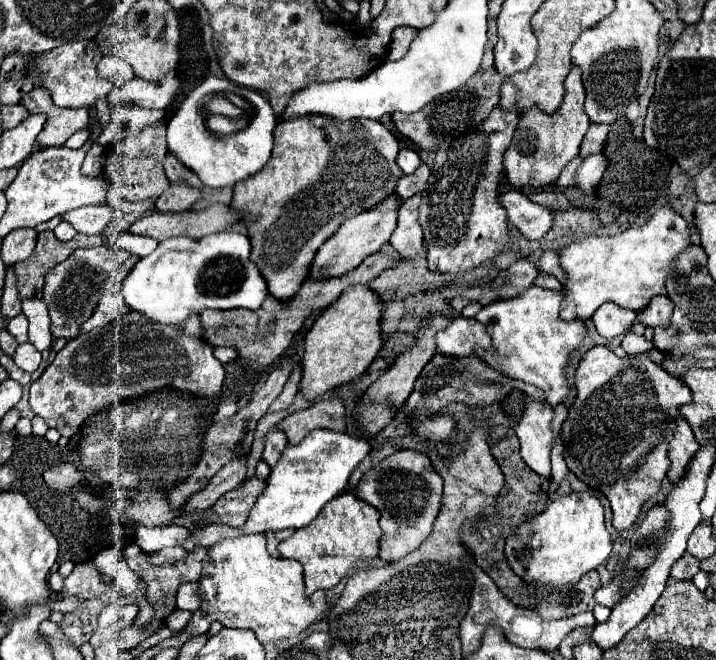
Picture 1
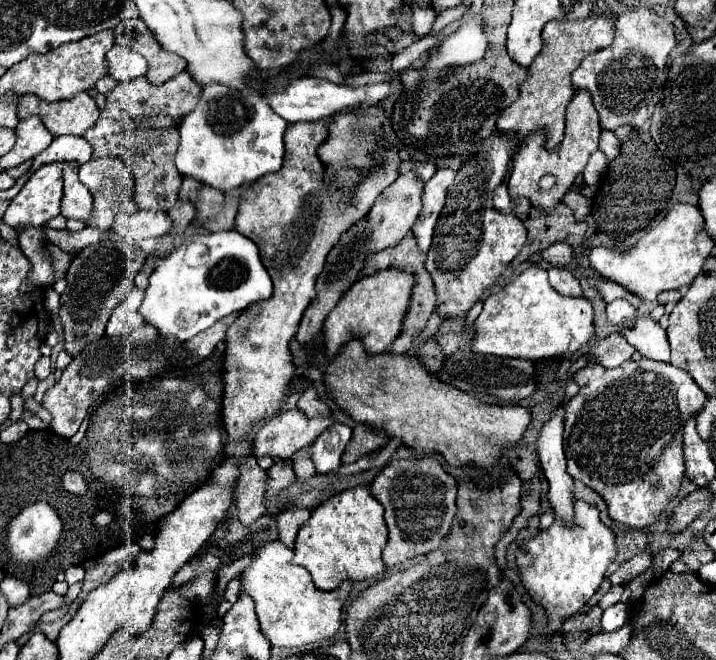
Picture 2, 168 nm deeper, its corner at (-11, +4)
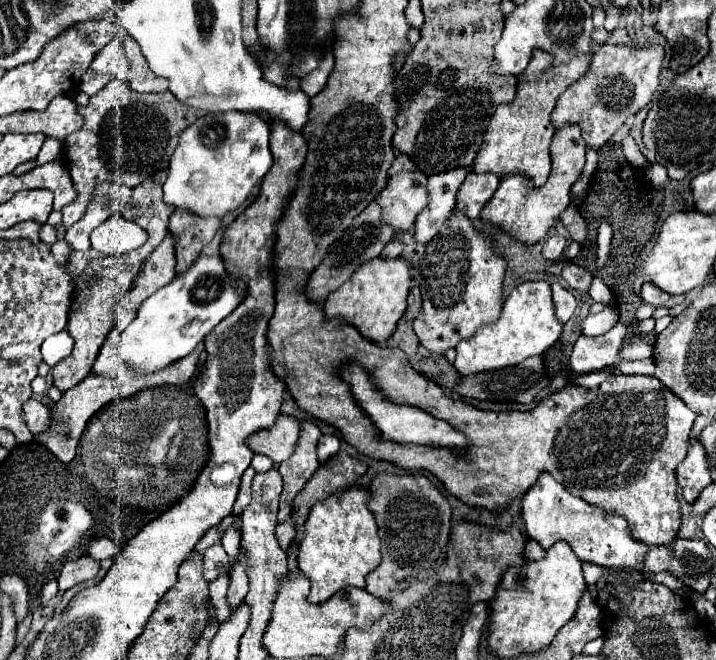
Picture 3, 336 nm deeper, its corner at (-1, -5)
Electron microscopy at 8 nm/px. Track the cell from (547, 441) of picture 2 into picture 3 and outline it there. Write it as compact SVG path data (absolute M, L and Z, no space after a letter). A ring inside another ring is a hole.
M542 474L536 484L526 492L522 500L522 514L520 514L526 534L536 540L544 550L548 550L554 542L564 540L576 552L580 560L600 564L606 568L618 570L634 570L642 578L650 580L652 574L644 572L644 558L648 544L632 538L628 532L628 522L622 516L606 514L602 508L590 506L578 496L572 496L562 484L558 484L552 474Z

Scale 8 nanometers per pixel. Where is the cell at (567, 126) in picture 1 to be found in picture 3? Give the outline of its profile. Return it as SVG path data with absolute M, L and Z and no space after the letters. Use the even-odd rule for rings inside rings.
M566 126L556 130L552 140L552 170L546 184L542 188L534 188L532 182L524 176L504 176L490 202L482 208L482 222L504 230L524 246L532 246L544 240L560 212L570 204L570 188L582 174L584 154L586 142L582 138L580 126Z

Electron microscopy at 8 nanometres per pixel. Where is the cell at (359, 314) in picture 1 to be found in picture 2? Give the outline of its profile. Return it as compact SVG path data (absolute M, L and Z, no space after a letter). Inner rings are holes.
M386 269L358 279L338 301L324 321L324 349L328 357L336 357L350 339L360 339L368 355L380 355L398 337L402 319L408 309L414 277L406 271Z

